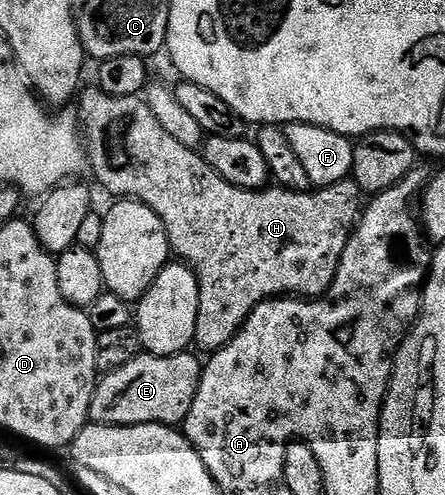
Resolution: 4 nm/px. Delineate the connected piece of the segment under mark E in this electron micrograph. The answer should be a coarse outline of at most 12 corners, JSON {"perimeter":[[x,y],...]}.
{"perimeter":[[140,355],[94,387],[95,425],[181,426],[203,362]]}

